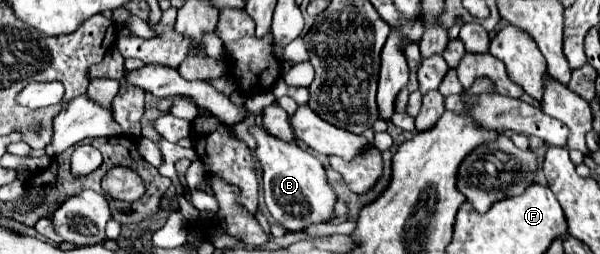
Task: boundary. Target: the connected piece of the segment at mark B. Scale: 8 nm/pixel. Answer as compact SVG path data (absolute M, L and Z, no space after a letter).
M255 125L251 133L257 139L257 159L263 165L265 203L269 207L269 213L275 217L275 221L293 233L301 233L309 225L315 225L315 223L331 221L335 217L337 195L331 183L327 181L321 161L309 151L303 151L301 147L297 147L295 141L283 143L271 137L259 125Z

